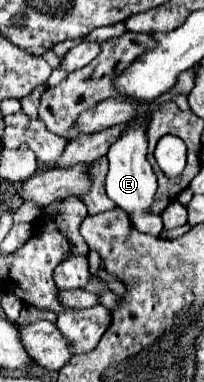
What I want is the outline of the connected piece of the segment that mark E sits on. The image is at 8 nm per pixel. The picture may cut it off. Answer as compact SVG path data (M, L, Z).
M136 116L132 120L128 120L128 124L124 124L124 130L120 134L120 138L110 146L106 158L110 160L110 170L104 182L104 190L108 194L108 198L112 202L116 202L122 210L126 210L130 214L132 226L144 234L152 234L152 236L160 236L162 232L162 218L160 216L152 216L148 212L154 194L156 194L156 174L150 166L150 162L146 160L146 150L148 150L148 138L146 138L146 126L144 126L146 116Z

